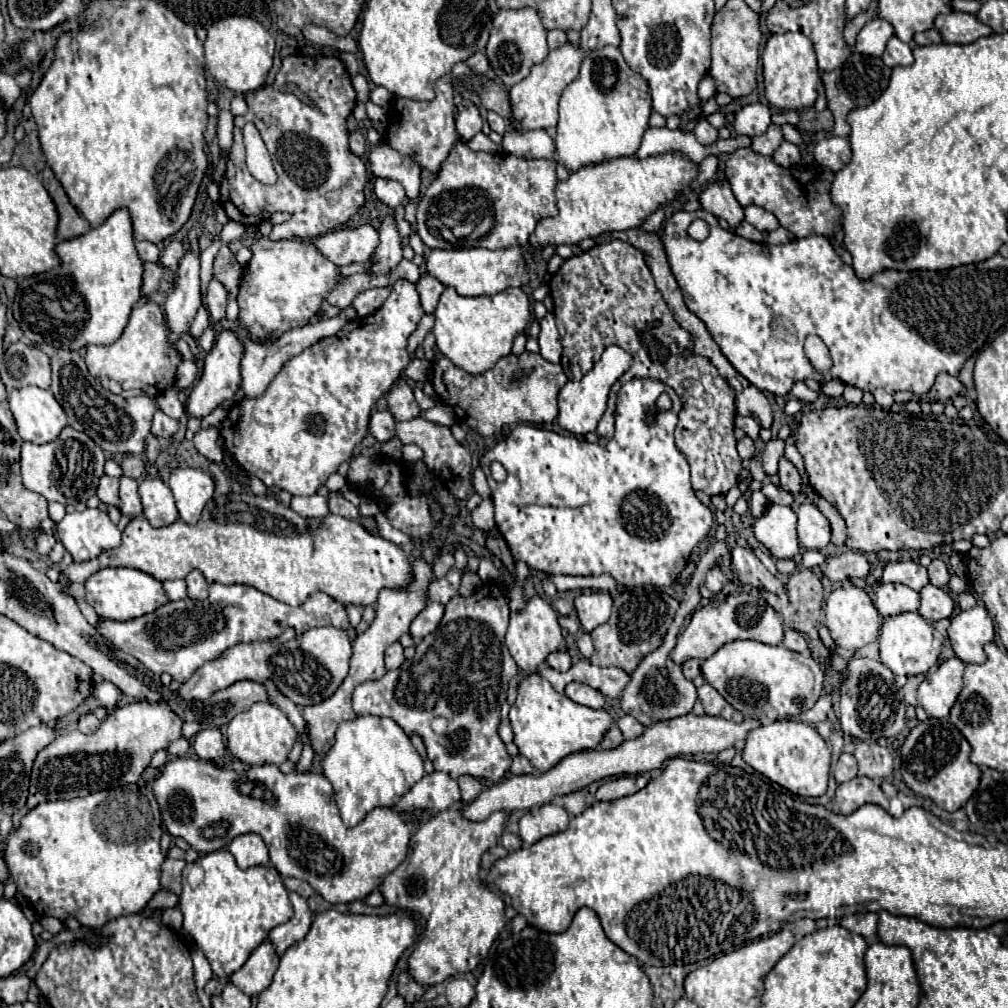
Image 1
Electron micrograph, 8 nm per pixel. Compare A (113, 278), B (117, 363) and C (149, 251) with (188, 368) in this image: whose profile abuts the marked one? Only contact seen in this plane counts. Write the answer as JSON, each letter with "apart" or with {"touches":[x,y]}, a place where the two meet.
{"A":"apart","B":{"touches":[177,365]},"C":"apart"}

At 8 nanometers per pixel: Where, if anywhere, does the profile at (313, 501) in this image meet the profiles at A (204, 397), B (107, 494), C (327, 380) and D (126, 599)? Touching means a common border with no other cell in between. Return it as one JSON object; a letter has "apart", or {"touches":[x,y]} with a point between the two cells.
{"A":"apart","B":"apart","C":{"touches":[304,495]},"D":"apart"}

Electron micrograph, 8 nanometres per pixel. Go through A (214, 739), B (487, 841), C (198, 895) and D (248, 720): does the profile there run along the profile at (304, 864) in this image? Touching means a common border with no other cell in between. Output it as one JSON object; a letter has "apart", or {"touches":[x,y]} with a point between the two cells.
{"A":{"touches":[206,760]},"B":{"touches":[403,859]},"C":{"touches":[211,851]},"D":{"touches":[265,764]}}

